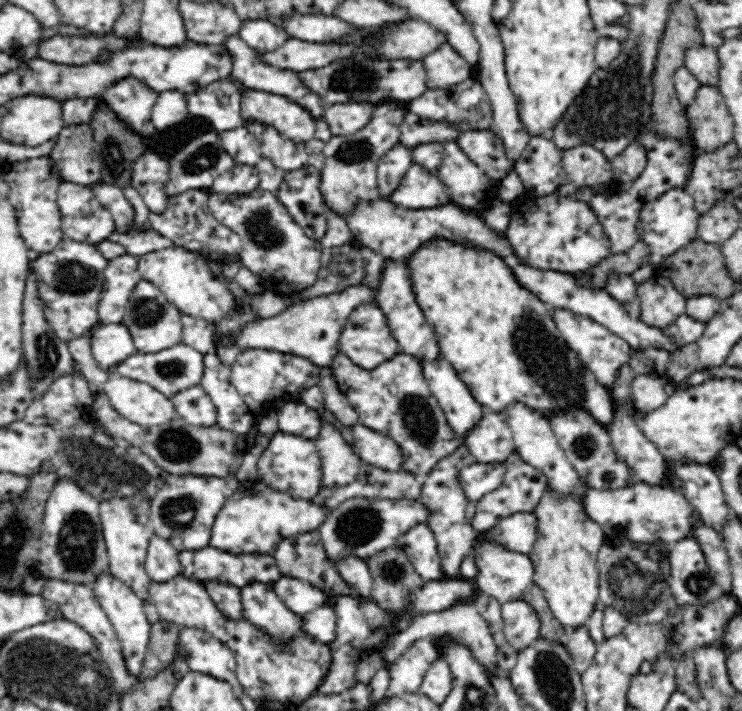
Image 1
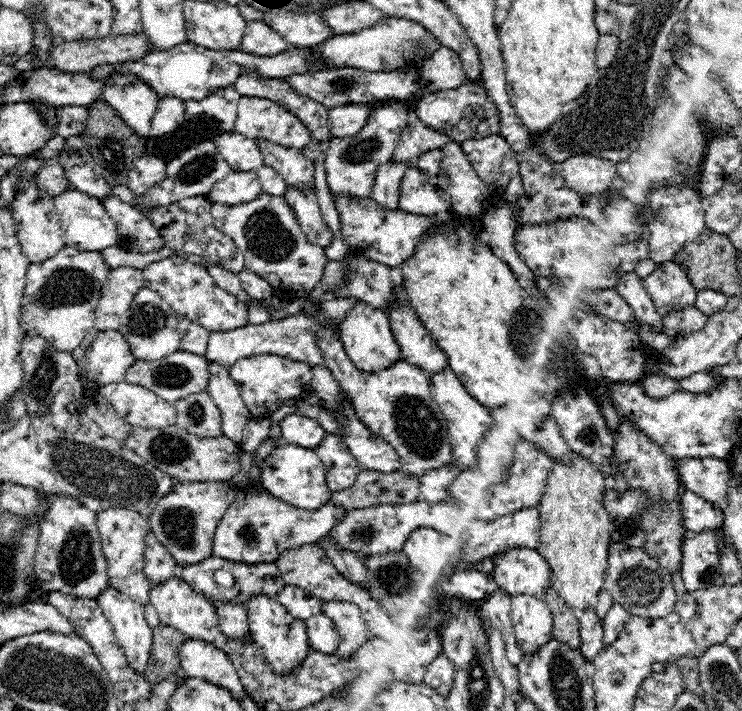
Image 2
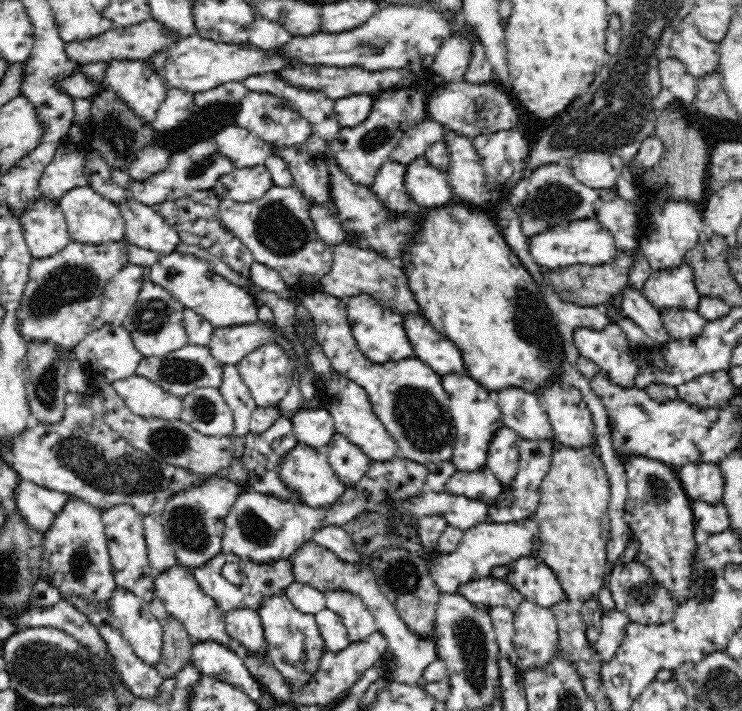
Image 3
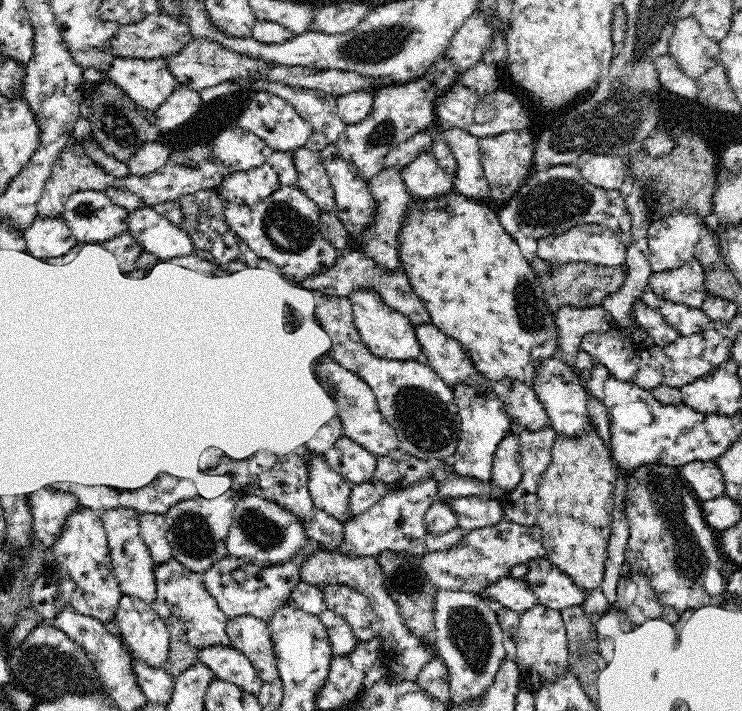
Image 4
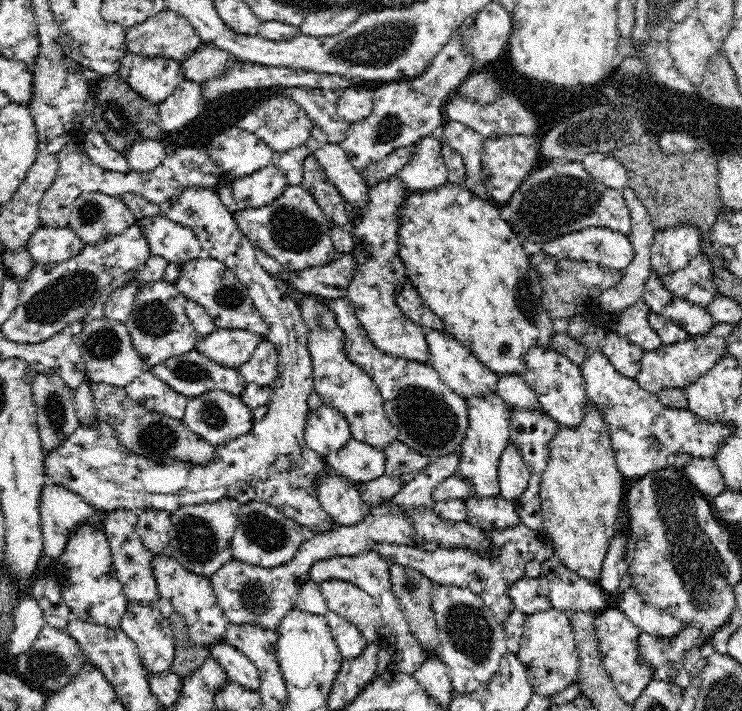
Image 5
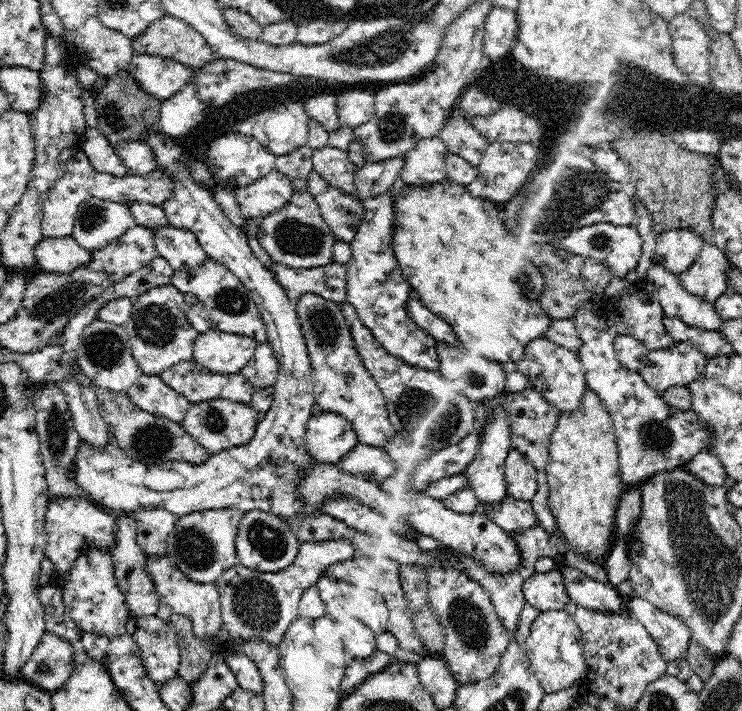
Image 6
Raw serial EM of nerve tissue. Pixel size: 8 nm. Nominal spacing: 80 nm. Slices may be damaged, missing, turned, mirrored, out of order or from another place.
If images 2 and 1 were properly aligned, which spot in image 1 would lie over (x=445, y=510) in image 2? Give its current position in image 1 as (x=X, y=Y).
(x=447, y=503)

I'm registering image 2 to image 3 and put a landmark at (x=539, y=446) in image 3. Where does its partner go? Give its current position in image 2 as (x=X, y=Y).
(x=542, y=440)

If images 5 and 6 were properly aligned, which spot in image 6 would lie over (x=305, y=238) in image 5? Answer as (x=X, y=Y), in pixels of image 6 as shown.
(x=303, y=242)

